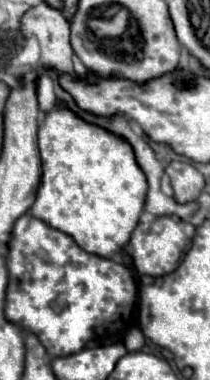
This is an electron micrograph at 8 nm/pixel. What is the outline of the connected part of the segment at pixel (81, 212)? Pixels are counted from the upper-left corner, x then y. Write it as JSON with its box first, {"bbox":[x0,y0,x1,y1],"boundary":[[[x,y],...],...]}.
{"bbox":[29,107,147,259],"boundary":[[[55,107],[47,111],[45,123],[38,129],[38,148],[43,161],[43,175],[39,185],[33,207],[29,209],[31,215],[39,217],[47,225],[71,235],[75,243],[85,249],[87,253],[95,253],[99,257],[111,259],[117,251],[121,251],[129,237],[139,223],[143,213],[143,201],[147,195],[147,179],[145,173],[139,169],[135,161],[135,153],[127,141],[107,133],[101,127],[89,125],[71,113],[67,107]]]}

